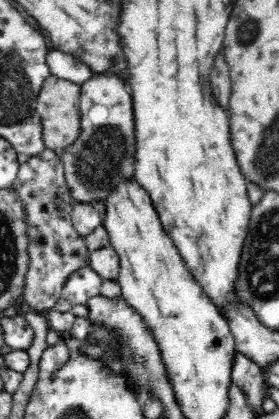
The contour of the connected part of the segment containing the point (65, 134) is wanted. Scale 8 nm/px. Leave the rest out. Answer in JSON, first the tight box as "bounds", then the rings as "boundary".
{"bounds":[35,74,82,160],"boundary":[[[51,74],[44,80],[43,88],[37,99],[35,109],[41,118],[42,138],[45,148],[53,150],[60,160],[63,158],[64,150],[74,140],[78,140],[80,134],[80,90],[82,90],[80,85]]]}

